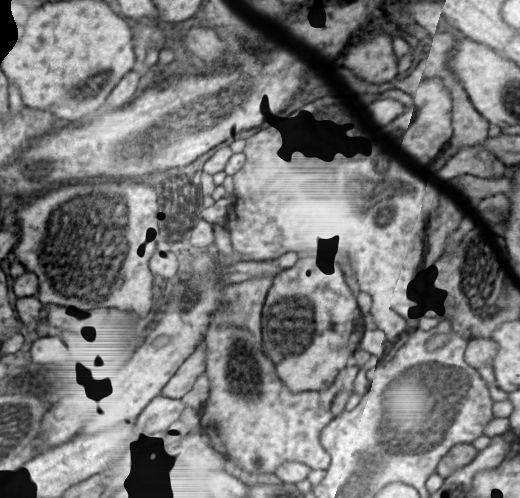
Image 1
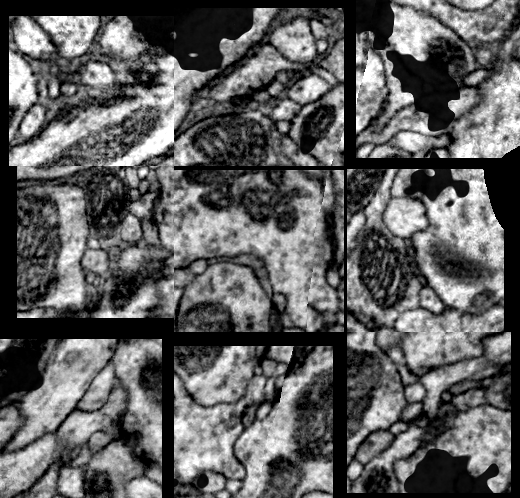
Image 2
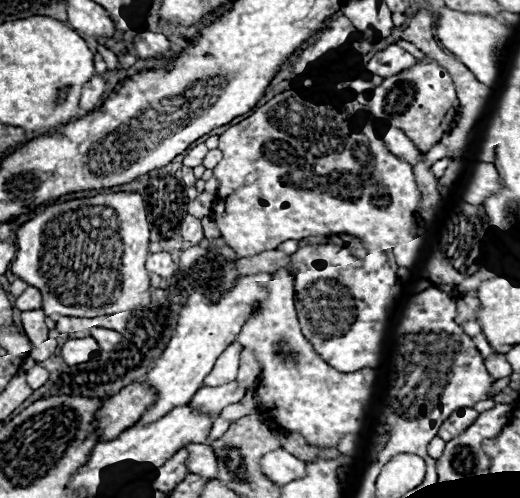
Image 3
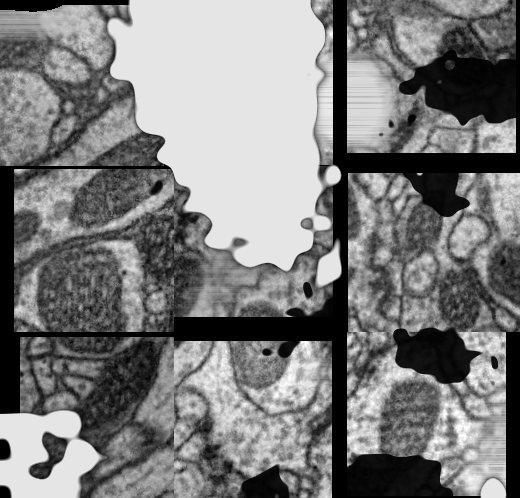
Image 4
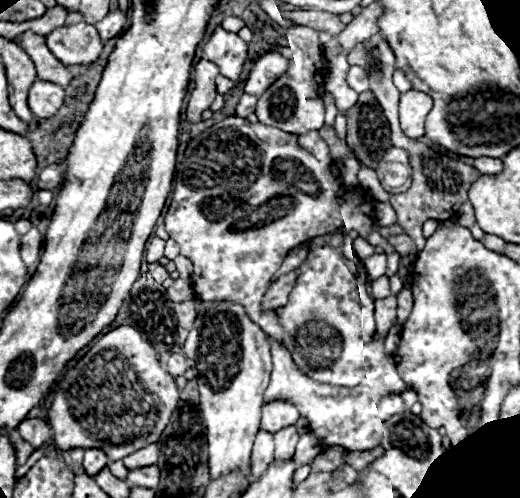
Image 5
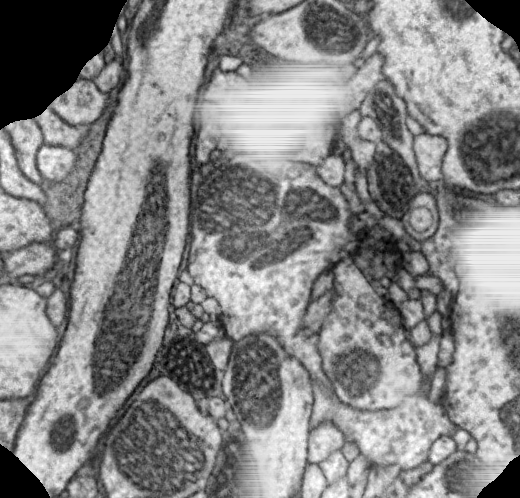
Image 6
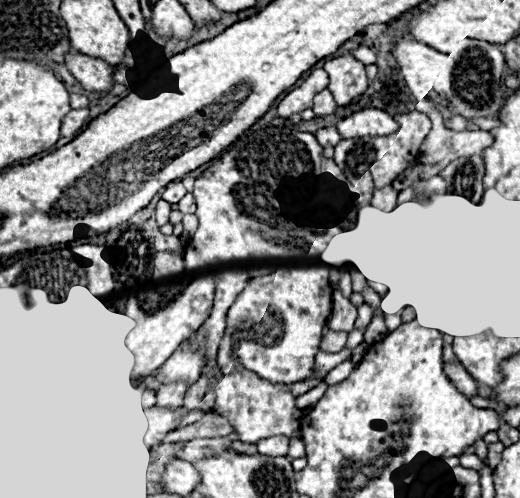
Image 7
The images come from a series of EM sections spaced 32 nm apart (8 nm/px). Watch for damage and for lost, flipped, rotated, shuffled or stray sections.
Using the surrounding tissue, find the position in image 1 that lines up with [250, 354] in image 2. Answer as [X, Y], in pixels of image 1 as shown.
[342, 345]

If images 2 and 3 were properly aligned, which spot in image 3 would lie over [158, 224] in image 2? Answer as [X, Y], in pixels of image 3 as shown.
[219, 223]

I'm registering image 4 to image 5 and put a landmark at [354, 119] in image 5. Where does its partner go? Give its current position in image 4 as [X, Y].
[411, 212]

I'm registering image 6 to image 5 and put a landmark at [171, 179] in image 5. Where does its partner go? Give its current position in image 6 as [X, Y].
[189, 224]

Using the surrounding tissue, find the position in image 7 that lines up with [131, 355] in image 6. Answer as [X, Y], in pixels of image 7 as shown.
[97, 208]

